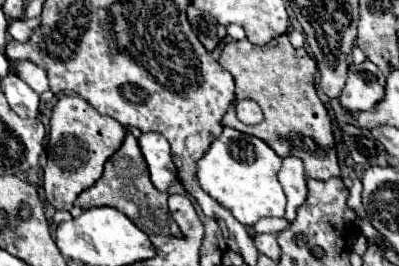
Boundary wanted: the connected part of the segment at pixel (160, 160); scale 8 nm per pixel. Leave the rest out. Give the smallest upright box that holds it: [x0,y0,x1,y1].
[139,132,177,192]

